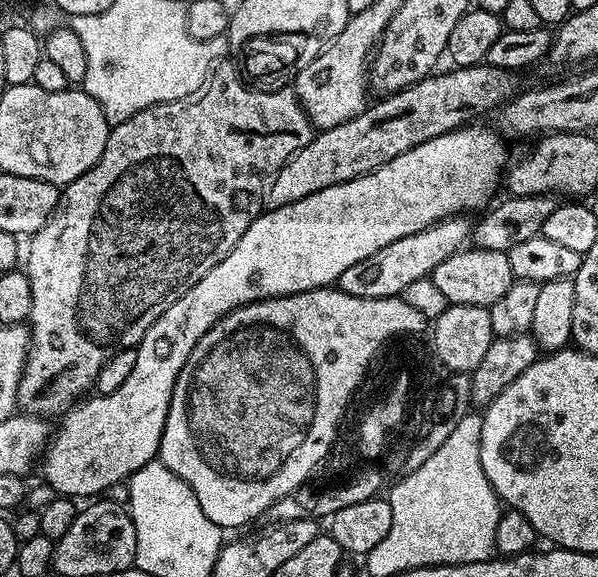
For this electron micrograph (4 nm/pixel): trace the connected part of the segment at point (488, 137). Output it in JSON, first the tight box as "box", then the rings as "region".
{"box":[40,127,508,499],"region":[[[463,127],[453,129],[453,131],[444,135],[436,135],[436,139],[428,139],[424,143],[404,151],[404,155],[396,155],[396,159],[384,163],[376,171],[360,175],[348,183],[336,183],[332,187],[324,187],[324,191],[316,191],[291,205],[285,205],[279,209],[267,208],[259,213],[258,218],[248,227],[248,231],[244,231],[244,235],[240,235],[236,247],[232,247],[232,251],[228,251],[228,255],[224,255],[224,259],[220,259],[216,263],[216,267],[212,267],[212,271],[208,271],[208,275],[204,275],[204,279],[200,279],[200,283],[196,283],[196,287],[192,287],[184,295],[180,295],[180,299],[176,299],[176,303],[172,303],[172,307],[168,307],[168,311],[164,311],[164,315],[160,315],[160,319],[156,319],[156,323],[152,323],[152,327],[148,327],[144,339],[136,346],[136,367],[132,367],[132,375],[128,375],[128,379],[124,379],[124,384],[121,387],[116,387],[116,391],[111,393],[87,396],[85,399],[71,405],[69,409],[61,414],[60,420],[62,422],[59,423],[58,430],[55,433],[53,430],[44,450],[44,456],[40,461],[42,477],[55,489],[53,492],[71,499],[79,499],[78,497],[94,499],[105,494],[102,493],[105,489],[110,489],[113,485],[120,484],[121,481],[123,484],[136,471],[140,471],[140,467],[144,467],[149,461],[157,458],[164,423],[170,406],[170,396],[174,390],[176,379],[180,375],[188,355],[192,355],[196,343],[200,343],[202,336],[224,315],[228,315],[232,310],[238,309],[242,305],[251,305],[254,301],[263,301],[273,297],[303,293],[309,289],[325,289],[333,286],[338,277],[344,275],[344,271],[348,271],[348,267],[352,267],[352,263],[360,263],[360,259],[368,259],[368,255],[376,255],[376,251],[380,251],[380,247],[388,247],[388,243],[396,243],[396,239],[404,239],[404,235],[414,235],[416,231],[424,231],[424,227],[432,227],[437,221],[442,221],[445,217],[470,215],[473,214],[473,209],[478,209],[477,211],[485,210],[495,200],[494,192],[500,189],[504,181],[504,170],[508,165],[508,156],[506,157],[507,142],[493,128],[490,128],[491,130],[474,128],[476,127]]]}

